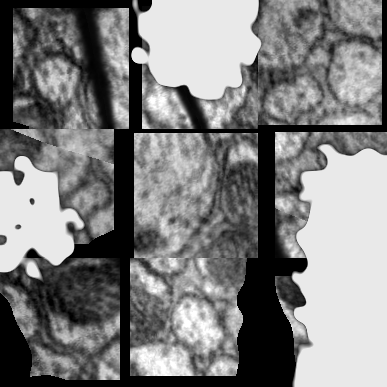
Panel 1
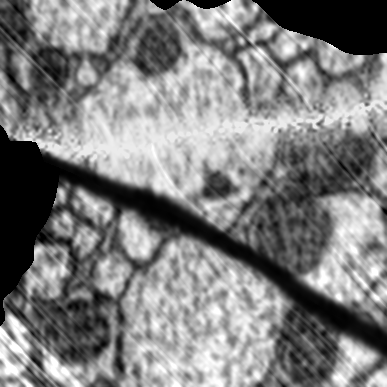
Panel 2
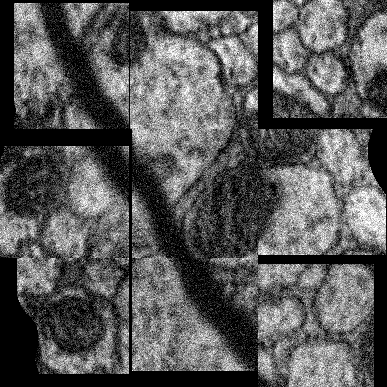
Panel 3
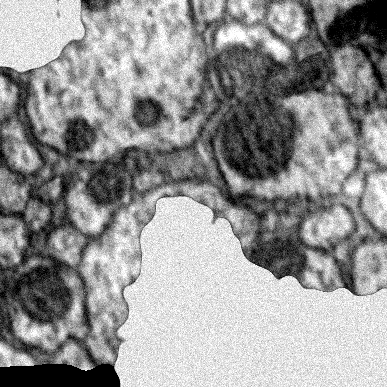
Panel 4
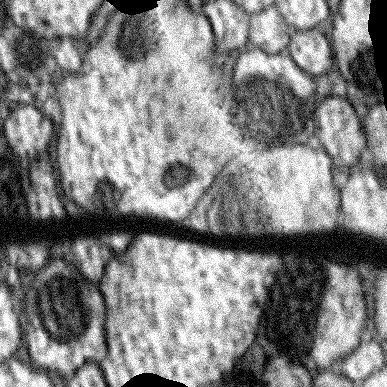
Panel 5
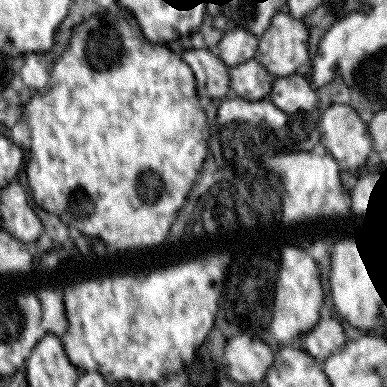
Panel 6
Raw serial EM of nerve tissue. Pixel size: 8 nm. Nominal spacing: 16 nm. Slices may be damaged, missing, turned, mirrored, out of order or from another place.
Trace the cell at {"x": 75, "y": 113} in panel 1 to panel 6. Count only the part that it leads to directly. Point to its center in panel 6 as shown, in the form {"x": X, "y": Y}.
{"x": 19, "y": 218}

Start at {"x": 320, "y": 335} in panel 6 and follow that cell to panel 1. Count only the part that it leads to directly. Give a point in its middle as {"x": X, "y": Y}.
{"x": 92, "y": 196}

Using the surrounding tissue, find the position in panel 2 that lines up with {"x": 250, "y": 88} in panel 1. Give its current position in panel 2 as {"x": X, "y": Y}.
{"x": 273, "y": 365}

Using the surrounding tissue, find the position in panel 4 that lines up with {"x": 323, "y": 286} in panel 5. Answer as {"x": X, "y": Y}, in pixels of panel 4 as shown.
{"x": 300, "y": 266}

